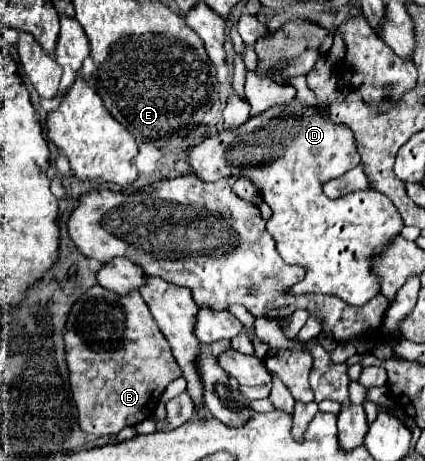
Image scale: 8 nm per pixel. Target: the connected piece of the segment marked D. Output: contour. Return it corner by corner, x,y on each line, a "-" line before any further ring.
273,106
273,108
269,108
269,110
265,110
265,112
257,114
257,116
251,116
251,118
249,118
245,124
241,124
241,126
227,128
227,130
223,130
223,132
215,132
215,130
211,128
205,136
201,136
201,140
199,140
195,146
189,146
189,148
187,148
187,154
185,154
185,156
187,156
187,164
193,168
193,174
195,174
197,178
205,180
205,182
215,182
215,180
219,180
219,178
229,178
229,176
235,176
235,178
241,178
241,176
243,176
243,178
249,178
249,180
253,182
253,186
257,188
257,192
261,194
261,198
269,204
269,208
271,208
271,212
273,212
273,216
271,216
269,222
267,222
267,232
273,236
281,258
283,258
287,264
301,264
301,266
307,268
307,276
305,276
299,284
295,284
295,286
291,288
295,296
297,296
297,294
331,294
331,296
337,296
337,298
345,300
347,304
355,304
355,306
357,306
357,304
365,304
367,300
371,300
371,298
379,292
379,280
375,280
375,276
371,276
371,266
369,266
371,252
383,250
383,248
389,244
389,240
391,240
395,234
401,232
403,222
399,220
399,212
397,212
397,208
391,204
391,200
389,200
387,196
383,196
383,194
371,190
371,188
367,188
367,190
355,190
355,192
349,192
349,194
345,194
345,196
341,196
341,198
335,198
335,200
331,200
331,198
327,198
327,196
323,194
323,188
321,188
323,182
333,180
333,178
339,178
341,174
349,172
351,168
355,168
355,166
359,164
359,154
357,154
357,144
355,144
353,132
351,132
345,124
333,122
331,116
329,116
329,108
323,108
323,106
305,108
305,106
301,106
301,112
299,112
299,114
285,114
285,106

